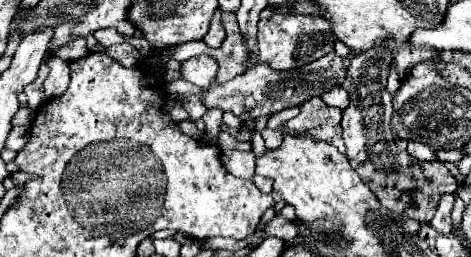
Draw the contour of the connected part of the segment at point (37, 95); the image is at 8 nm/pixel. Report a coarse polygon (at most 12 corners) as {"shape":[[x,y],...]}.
{"shape":[[48,66],[40,68],[40,76],[24,88],[28,106],[38,110],[48,98],[44,80]]}

